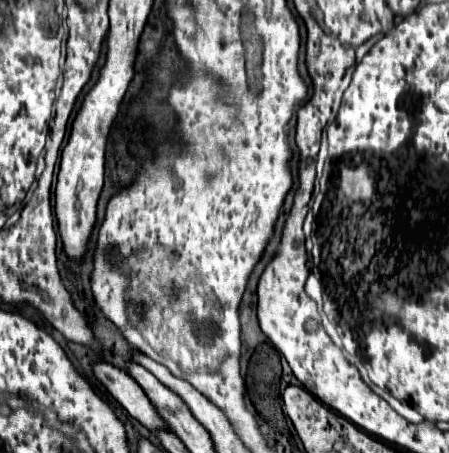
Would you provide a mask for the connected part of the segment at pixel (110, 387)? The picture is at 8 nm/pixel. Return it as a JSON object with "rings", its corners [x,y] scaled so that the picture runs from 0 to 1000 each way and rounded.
{"rings":[[[214,795],[205,804],[205,821],[232,848],[232,857],[285,905],[294,923],[303,923],[330,949],[370,945],[365,932],[356,932],[356,918],[347,914],[330,874],[316,865],[307,843],[285,830],[281,817],[258,812],[232,795]]]}

